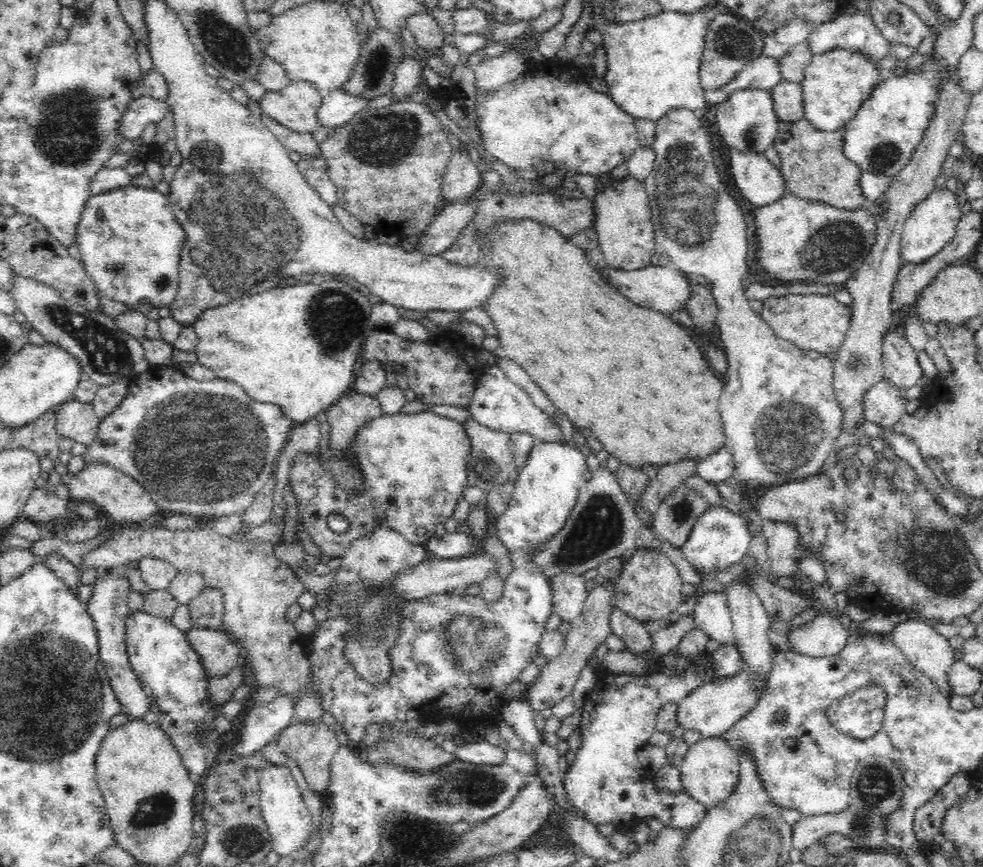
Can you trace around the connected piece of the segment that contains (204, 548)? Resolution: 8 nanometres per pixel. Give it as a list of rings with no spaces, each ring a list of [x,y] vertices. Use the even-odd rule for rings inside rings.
[[[149,523],[147,524],[140,524],[137,525],[135,529],[130,529],[129,531],[126,531],[123,535],[117,536],[116,538],[113,538],[112,540],[109,540],[106,544],[103,544],[103,547],[97,548],[93,553],[87,554],[86,560],[85,560],[85,566],[87,567],[97,567],[100,569],[100,571],[104,571],[106,568],[115,568],[115,569],[124,569],[125,566],[128,566],[130,562],[136,562],[137,560],[140,560],[142,556],[157,556],[158,558],[162,558],[164,560],[168,560],[168,562],[171,562],[179,571],[180,570],[186,570],[186,568],[190,569],[196,569],[198,571],[201,570],[201,572],[205,572],[205,586],[204,590],[198,595],[194,597],[194,600],[191,600],[189,602],[189,611],[192,618],[192,626],[200,627],[203,626],[204,628],[216,628],[220,629],[222,628],[224,631],[229,632],[234,638],[236,638],[240,643],[242,643],[242,647],[244,647],[244,650],[246,654],[244,655],[243,660],[245,663],[244,665],[248,665],[248,668],[250,669],[251,674],[251,684],[254,686],[262,686],[266,684],[278,684],[278,682],[283,682],[283,685],[281,686],[281,694],[297,694],[297,696],[300,696],[302,692],[304,692],[304,684],[310,680],[310,677],[308,677],[308,674],[310,674],[310,669],[308,669],[308,666],[310,666],[310,663],[308,663],[308,660],[306,657],[304,657],[304,653],[301,652],[302,650],[302,644],[298,644],[300,642],[300,633],[295,629],[293,626],[293,623],[288,620],[287,618],[287,610],[288,607],[291,604],[294,604],[297,602],[298,596],[304,592],[305,587],[302,582],[298,579],[298,573],[290,567],[290,564],[288,562],[282,562],[278,556],[274,553],[274,544],[271,542],[266,542],[265,540],[262,540],[261,538],[256,538],[256,540],[247,540],[244,539],[242,541],[231,539],[230,537],[227,537],[226,535],[220,534],[213,526],[209,525],[205,528],[201,528],[200,526],[197,528],[192,529],[167,529],[167,528],[160,528],[155,523]]]

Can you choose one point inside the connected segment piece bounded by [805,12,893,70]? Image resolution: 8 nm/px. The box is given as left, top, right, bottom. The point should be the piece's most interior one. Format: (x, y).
(857, 33)

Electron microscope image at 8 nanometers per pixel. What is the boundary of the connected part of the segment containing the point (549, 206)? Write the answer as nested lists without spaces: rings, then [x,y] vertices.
[[[487,185],[477,192],[474,216],[470,224],[463,228],[450,248],[443,250],[442,258],[454,264],[474,265],[493,251],[495,244],[505,237],[501,230],[512,223],[532,220],[548,226],[560,233],[566,241],[586,228],[592,227],[592,201],[586,198],[573,199],[570,196],[558,196],[554,193],[507,194],[499,189],[490,189]]]

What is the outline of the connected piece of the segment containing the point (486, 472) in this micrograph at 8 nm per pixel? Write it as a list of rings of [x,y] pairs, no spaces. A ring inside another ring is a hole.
[[[469,418],[463,426],[470,440],[470,454],[466,458],[467,484],[484,492],[504,482],[516,466],[510,453],[509,434],[499,432]]]

